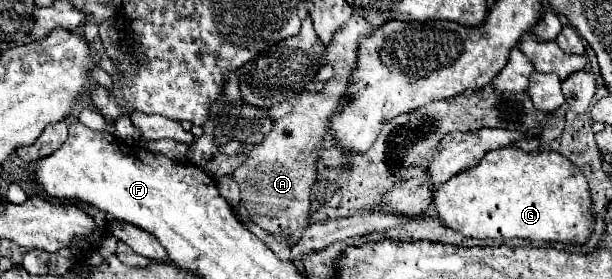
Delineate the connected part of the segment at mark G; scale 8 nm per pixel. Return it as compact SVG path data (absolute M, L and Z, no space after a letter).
M516 147L492 149L474 167L436 187L432 209L444 227L480 239L524 237L584 243L592 229L588 183L578 167L554 151L534 155Z

